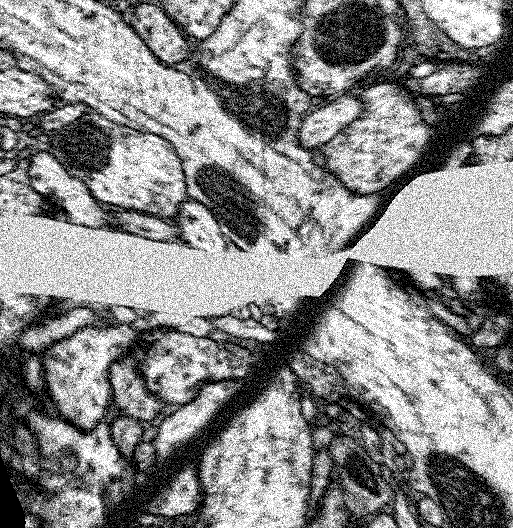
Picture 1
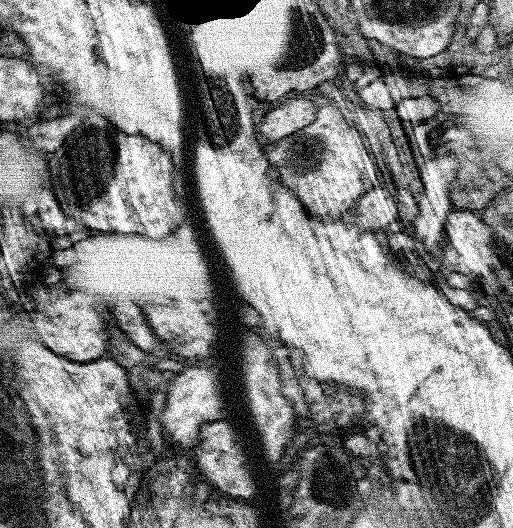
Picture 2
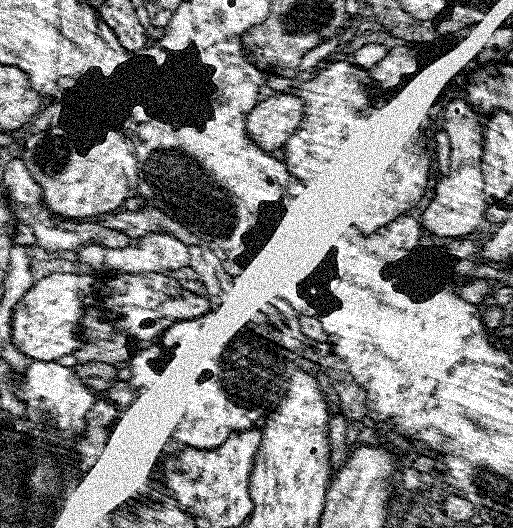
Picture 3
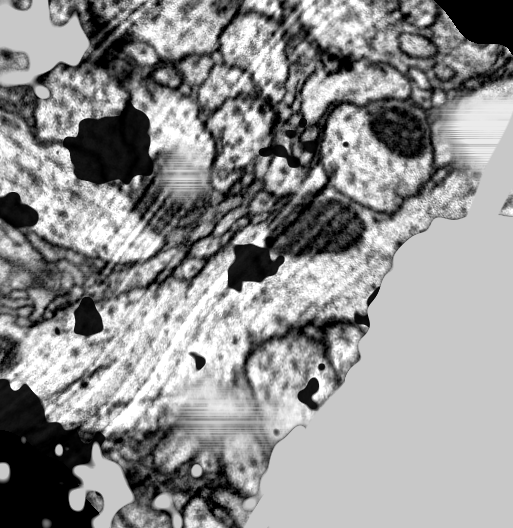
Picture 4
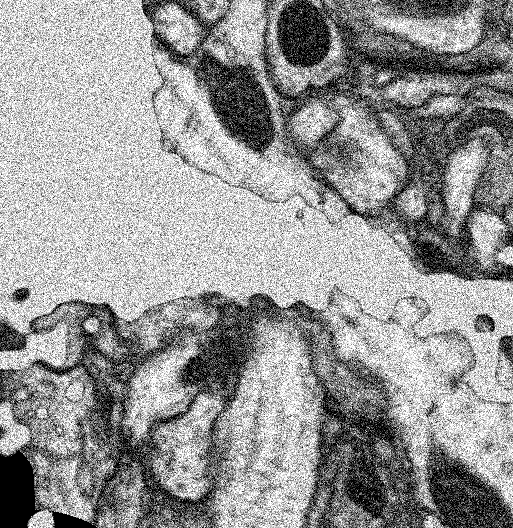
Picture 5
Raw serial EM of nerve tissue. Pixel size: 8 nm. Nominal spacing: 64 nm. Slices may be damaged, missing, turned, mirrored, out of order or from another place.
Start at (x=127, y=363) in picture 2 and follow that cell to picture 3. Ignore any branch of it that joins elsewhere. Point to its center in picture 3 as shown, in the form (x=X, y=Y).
(x=98, y=375)

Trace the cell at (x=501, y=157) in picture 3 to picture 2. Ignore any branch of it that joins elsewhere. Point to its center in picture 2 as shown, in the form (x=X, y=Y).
(x=437, y=173)

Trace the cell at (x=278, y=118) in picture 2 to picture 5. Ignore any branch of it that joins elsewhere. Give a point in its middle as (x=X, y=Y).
(x=310, y=124)

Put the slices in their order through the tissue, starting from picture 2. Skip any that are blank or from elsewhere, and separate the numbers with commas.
2, 5, 1, 4, 3

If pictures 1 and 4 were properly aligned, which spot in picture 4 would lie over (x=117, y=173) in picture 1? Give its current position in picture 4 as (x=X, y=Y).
(x=363, y=141)

